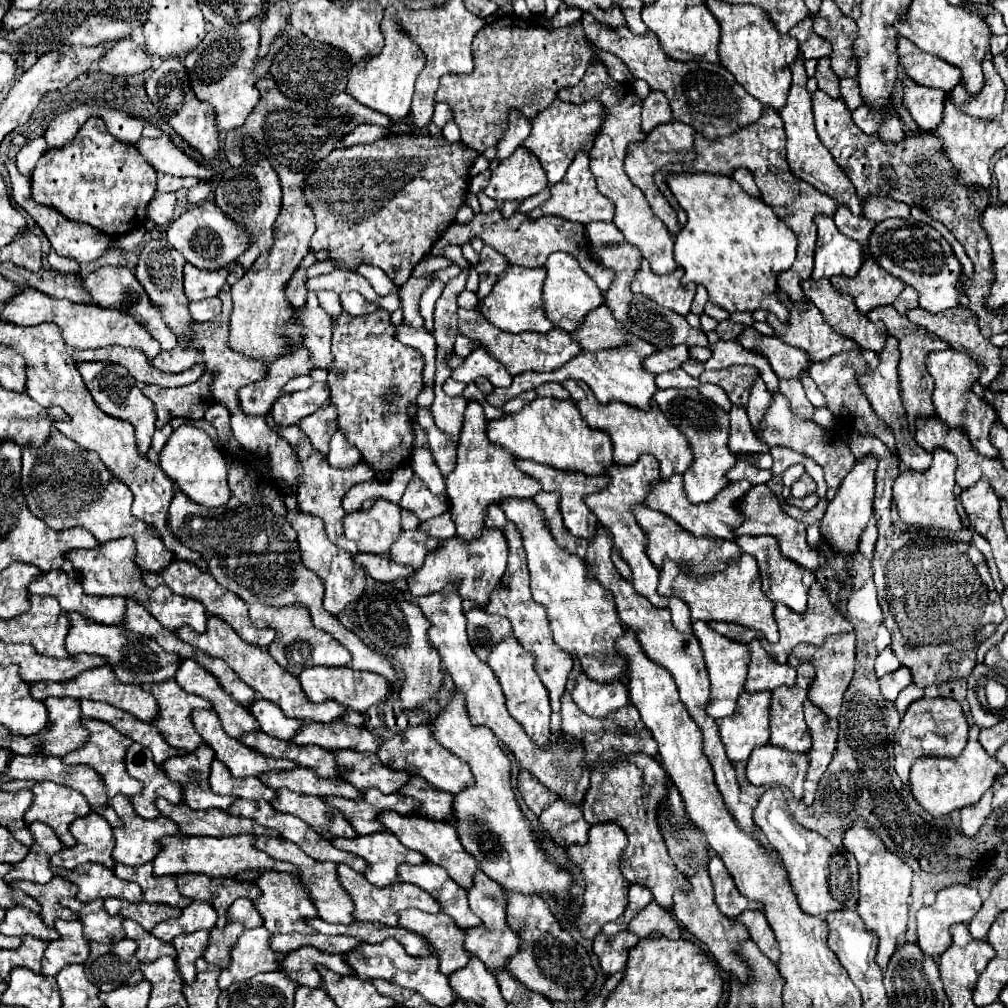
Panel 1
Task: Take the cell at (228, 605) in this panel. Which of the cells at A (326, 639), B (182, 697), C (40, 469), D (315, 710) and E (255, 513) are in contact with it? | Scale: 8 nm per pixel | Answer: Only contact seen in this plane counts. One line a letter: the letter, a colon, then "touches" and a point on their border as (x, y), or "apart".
A: touches (260, 628)
B: apart
C: touches (160, 569)
D: touches (237, 633)
E: touches (227, 588)

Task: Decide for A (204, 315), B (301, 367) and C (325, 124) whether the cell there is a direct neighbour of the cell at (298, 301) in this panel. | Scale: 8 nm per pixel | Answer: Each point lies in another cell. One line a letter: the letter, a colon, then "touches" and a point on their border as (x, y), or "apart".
A: apart
B: apart
C: touches (289, 280)

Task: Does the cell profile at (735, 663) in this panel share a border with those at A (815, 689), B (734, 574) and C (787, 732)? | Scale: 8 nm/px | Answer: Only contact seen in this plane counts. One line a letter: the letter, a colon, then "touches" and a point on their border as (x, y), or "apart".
A: apart
B: touches (702, 620)
C: apart

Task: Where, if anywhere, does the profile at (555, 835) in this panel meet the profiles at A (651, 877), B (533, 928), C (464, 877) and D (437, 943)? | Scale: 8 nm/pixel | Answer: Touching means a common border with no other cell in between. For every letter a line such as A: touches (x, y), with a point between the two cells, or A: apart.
A: touches (584, 817)
B: apart
C: apart
D: apart

